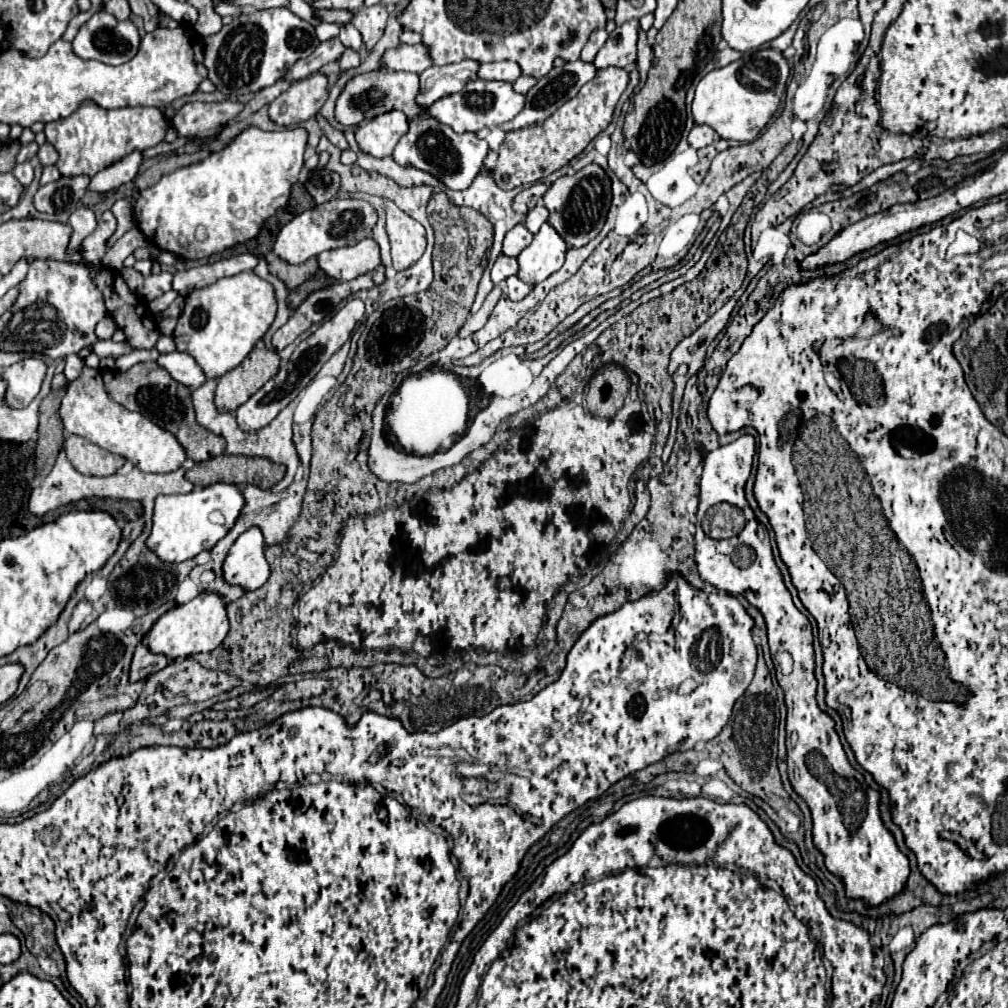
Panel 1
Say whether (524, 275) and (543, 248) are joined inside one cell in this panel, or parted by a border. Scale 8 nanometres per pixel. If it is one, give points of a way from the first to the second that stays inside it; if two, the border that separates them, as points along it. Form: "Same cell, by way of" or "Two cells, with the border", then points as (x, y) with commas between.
Same cell, by way of (538, 263)

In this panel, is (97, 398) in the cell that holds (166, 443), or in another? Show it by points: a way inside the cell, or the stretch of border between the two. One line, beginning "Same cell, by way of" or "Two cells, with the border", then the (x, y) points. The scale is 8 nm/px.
Same cell, by way of (125, 435)

